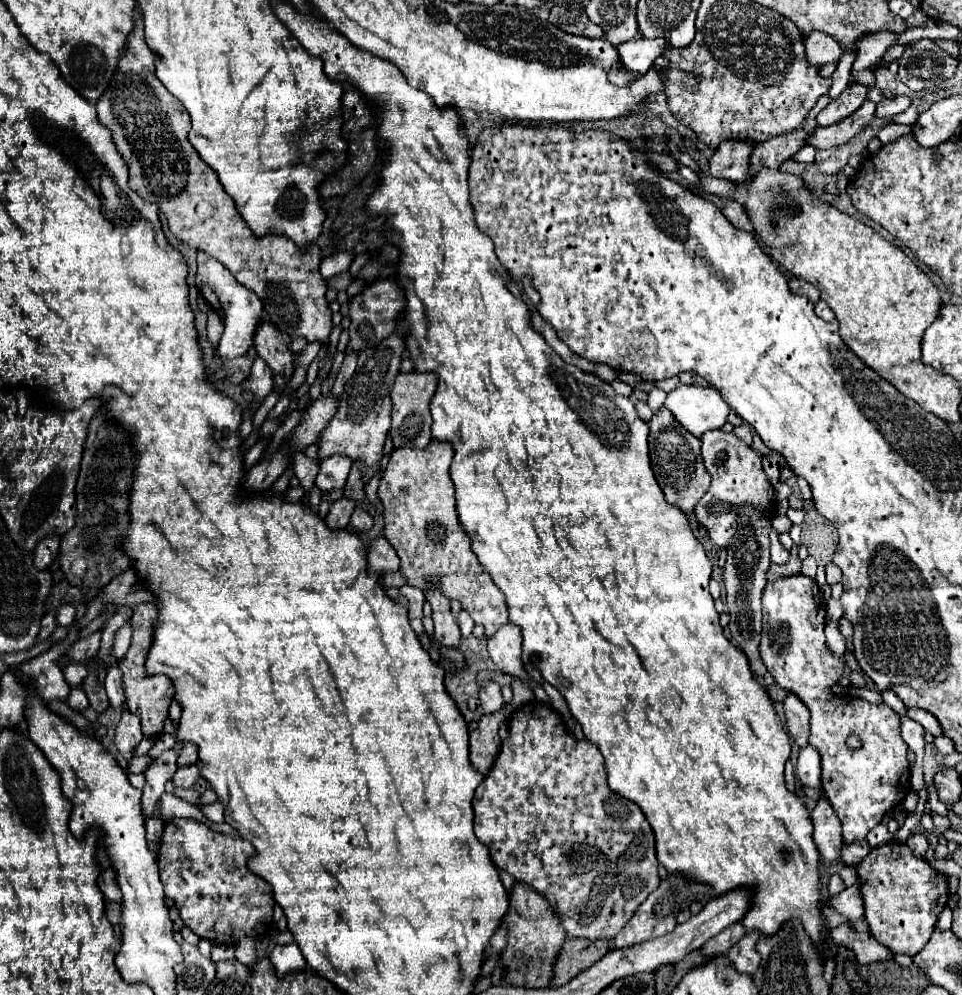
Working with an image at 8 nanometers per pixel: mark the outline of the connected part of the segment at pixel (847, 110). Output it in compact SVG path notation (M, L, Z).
M863 85L847 87L837 99L833 99L833 101L817 115L817 123L819 123L821 127L827 127L827 125L833 125L833 123L843 121L845 117L849 117L851 113L855 113L855 111L865 103L865 95L867 95L867 89L865 89Z

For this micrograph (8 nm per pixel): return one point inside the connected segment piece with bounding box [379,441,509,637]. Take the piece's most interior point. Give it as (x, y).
(416, 491)

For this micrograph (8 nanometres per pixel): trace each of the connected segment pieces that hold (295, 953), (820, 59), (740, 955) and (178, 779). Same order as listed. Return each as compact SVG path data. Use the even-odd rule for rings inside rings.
M289 943L289 945L277 945L271 955L271 965L275 967L275 971L279 973L279 977L283 977L285 973L289 971L295 971L295 969L303 969L307 963L305 963L305 957L299 949L297 943Z
M813 31L805 39L805 51L807 51L807 61L815 67L823 67L827 63L835 63L841 57L841 47L835 39L831 39L827 33Z
M751 931L747 933L735 947L731 947L731 951L727 953L729 961L733 963L733 967L739 971L739 973L747 973L747 975L753 975L761 963L761 955L757 953L755 945L757 945L757 939L759 939L759 931Z
M187 765L187 767L179 767L175 771L173 781L175 781L175 787L193 787L199 777L201 777L199 767L197 765Z

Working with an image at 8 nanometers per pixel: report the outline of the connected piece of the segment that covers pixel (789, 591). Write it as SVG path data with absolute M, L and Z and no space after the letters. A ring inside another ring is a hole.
M791 575L785 579L777 579L773 585L767 585L767 597L763 597L763 631L759 653L767 671L775 677L775 681L795 693L811 711L811 735L809 745L813 745L821 753L823 765L823 793L833 805L835 815L843 825L843 841L855 843L865 839L865 835L881 823L887 811L899 805L911 791L911 769L907 761L907 743L901 737L901 721L899 715L885 703L873 705L869 701L852 697L848 694L835 695L831 687L837 683L843 671L843 657L835 657L829 653L825 645L825 601L817 583L805 575ZM857 735L861 741L859 749L851 749L847 739Z

